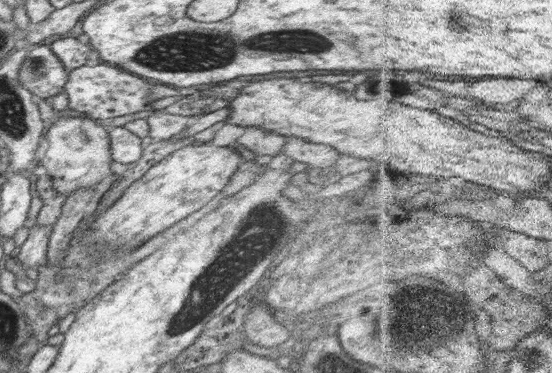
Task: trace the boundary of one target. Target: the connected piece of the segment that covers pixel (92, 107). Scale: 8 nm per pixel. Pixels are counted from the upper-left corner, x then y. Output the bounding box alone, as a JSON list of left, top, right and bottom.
[64,64,152,120]

